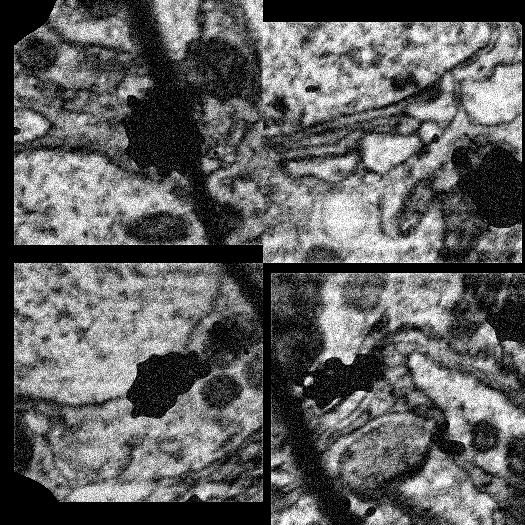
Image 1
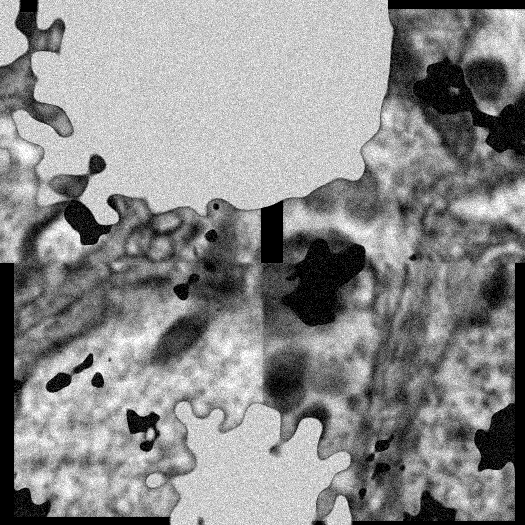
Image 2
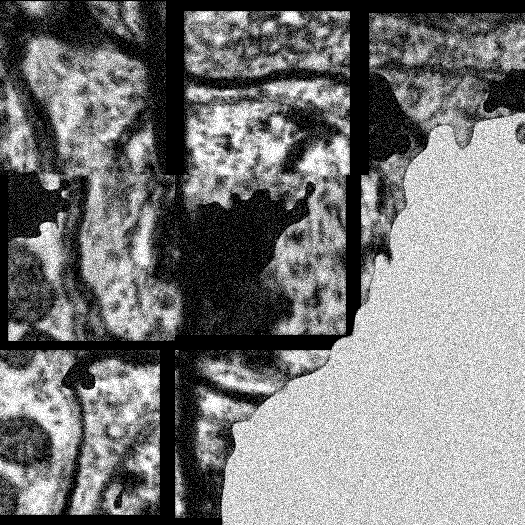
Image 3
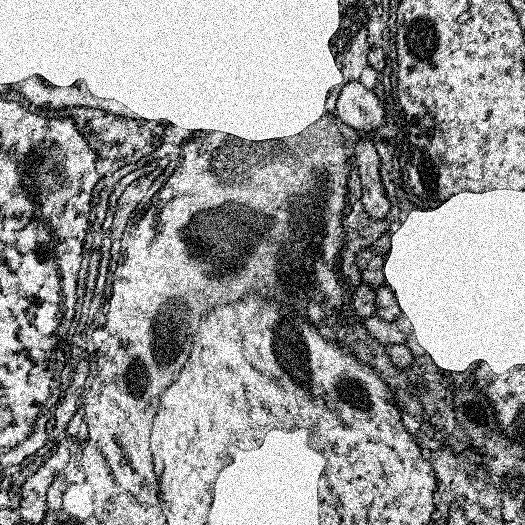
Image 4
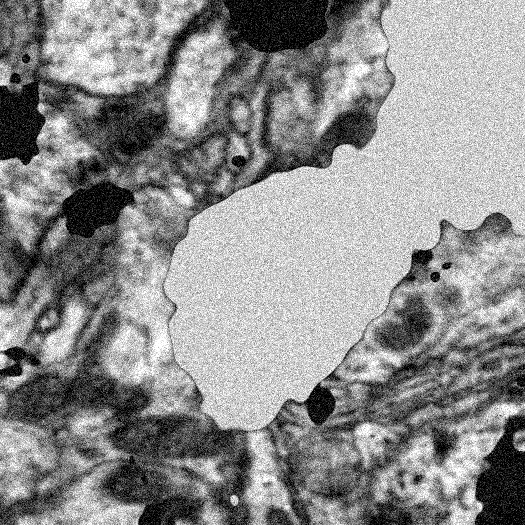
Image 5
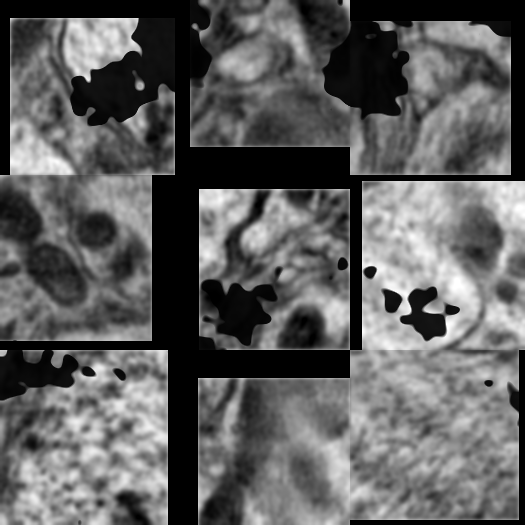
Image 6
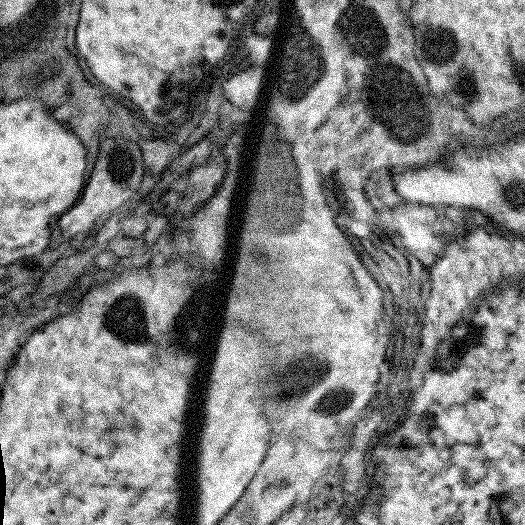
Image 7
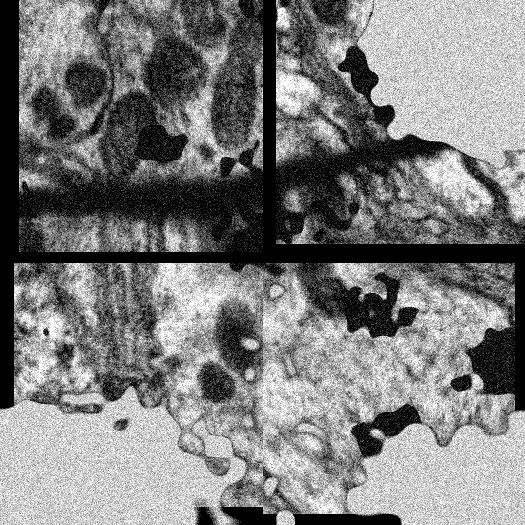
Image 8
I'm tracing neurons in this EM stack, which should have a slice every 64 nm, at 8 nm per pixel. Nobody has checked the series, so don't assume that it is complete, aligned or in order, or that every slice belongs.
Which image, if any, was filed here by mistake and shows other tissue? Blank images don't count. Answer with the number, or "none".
3

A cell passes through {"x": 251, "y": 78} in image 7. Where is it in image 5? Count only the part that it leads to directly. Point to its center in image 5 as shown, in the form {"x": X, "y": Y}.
{"x": 59, "y": 346}

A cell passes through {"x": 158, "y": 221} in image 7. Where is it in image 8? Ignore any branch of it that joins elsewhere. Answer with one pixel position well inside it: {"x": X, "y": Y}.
{"x": 380, "y": 188}

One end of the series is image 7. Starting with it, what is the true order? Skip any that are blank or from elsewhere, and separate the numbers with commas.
7, 6, 4, 8, 2, 1, 5

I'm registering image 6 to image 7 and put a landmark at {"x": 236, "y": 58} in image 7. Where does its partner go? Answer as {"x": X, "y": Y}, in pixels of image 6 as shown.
{"x": 220, "y": 34}

